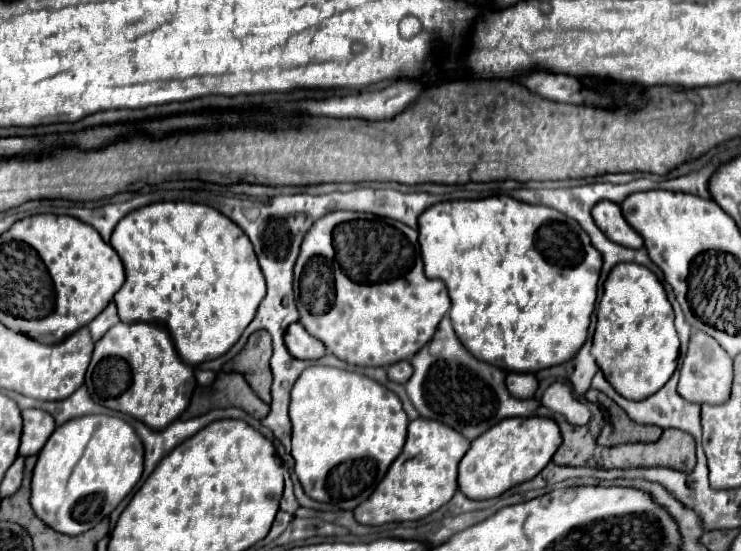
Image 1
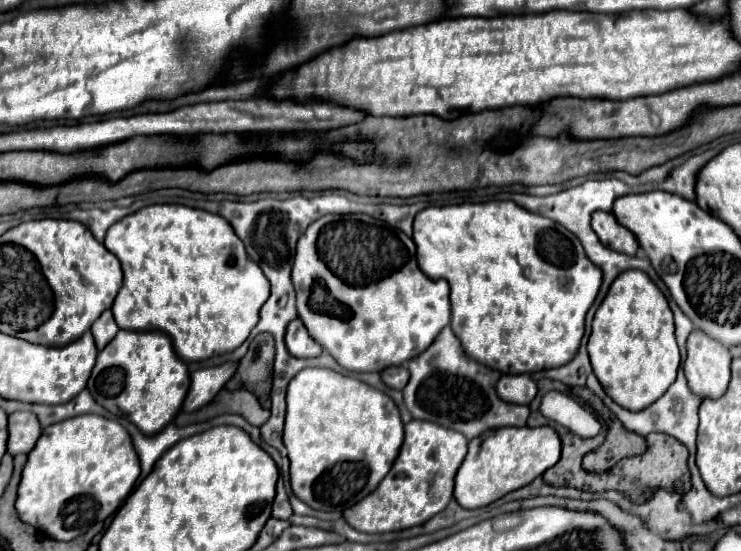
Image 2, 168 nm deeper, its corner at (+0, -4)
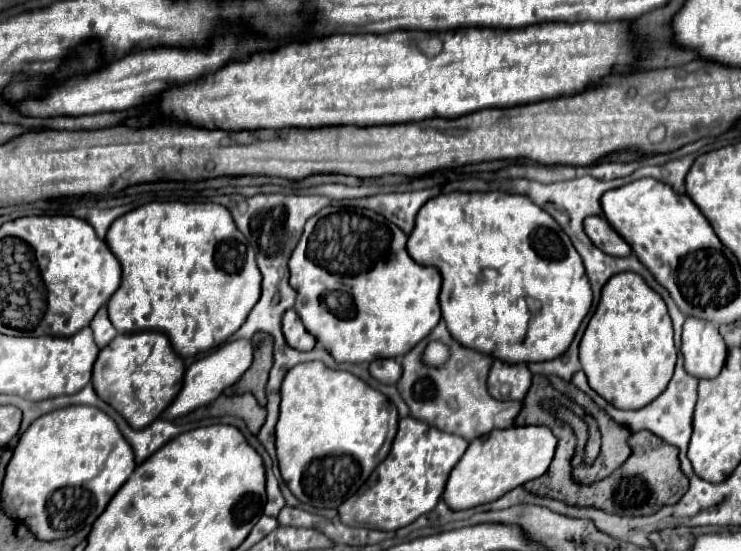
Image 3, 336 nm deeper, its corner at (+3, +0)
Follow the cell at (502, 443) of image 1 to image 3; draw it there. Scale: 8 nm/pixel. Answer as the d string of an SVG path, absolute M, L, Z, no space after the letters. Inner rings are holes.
M512 426L506 430L492 430L490 434L480 436L474 442L470 442L470 446L464 452L464 456L460 458L460 462L452 468L442 498L450 510L468 510L468 508L498 500L512 488L522 486L528 480L540 478L540 474L544 474L548 470L548 466L554 458L554 450L556 450L556 438L546 426Z

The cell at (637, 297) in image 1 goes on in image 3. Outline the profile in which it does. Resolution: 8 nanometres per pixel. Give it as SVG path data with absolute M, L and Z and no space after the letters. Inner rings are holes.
M622 272L602 288L602 298L580 342L580 364L592 390L620 410L638 410L668 386L676 346L666 304L638 274Z

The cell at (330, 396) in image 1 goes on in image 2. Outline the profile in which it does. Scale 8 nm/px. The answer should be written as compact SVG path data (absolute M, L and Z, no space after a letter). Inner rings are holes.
M305 368L287 388L287 418L283 442L291 460L291 488L315 510L343 512L369 496L391 470L403 444L403 422L397 404L381 390L329 368Z

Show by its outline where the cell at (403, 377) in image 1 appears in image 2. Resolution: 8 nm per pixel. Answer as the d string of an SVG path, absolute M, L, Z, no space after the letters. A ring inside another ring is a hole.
M405 366L385 368L385 370L381 372L381 380L383 380L387 386L391 386L391 388L401 390L401 388L405 386L405 382L409 380L409 372L407 372L407 368L405 368Z

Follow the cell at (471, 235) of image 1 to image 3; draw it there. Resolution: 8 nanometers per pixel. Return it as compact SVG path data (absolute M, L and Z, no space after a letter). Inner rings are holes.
M450 192L450 194L440 194L424 204L416 216L416 226L408 238L408 254L418 262L418 264L430 264L442 272L442 292L440 292L440 306L442 306L442 318L448 324L452 336L464 344L466 348L472 348L476 352L490 354L502 362L508 364L518 364L518 362L544 362L544 360L554 360L562 356L568 346L574 340L574 334L578 332L584 316L590 310L592 304L592 290L590 282L584 272L584 264L572 246L570 238L566 232L560 228L560 238L558 238L558 224L544 212L540 206L532 204L528 196L522 194L508 194L508 192Z

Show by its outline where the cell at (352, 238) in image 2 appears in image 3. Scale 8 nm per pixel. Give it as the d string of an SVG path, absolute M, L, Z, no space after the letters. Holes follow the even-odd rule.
M326 206L306 222L300 244L290 258L290 284L298 292L294 308L300 314L306 330L328 350L336 362L362 364L378 358L404 356L414 344L426 338L442 318L438 304L442 286L440 272L432 266L416 264L406 252L406 234L398 226L390 224L382 214L364 208ZM318 272L326 274L326 286L324 282L318 282ZM326 292L350 294L354 306L342 308L342 312L332 312L322 302Z

